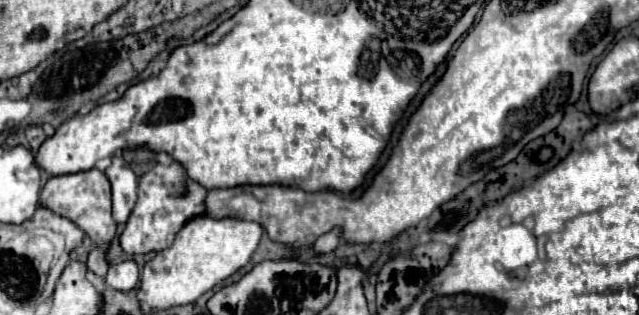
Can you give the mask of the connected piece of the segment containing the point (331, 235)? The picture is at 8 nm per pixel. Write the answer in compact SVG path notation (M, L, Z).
M335 228L335 230L319 236L317 242L313 244L313 250L315 250L315 254L329 254L339 246L339 242L341 242L341 230Z

